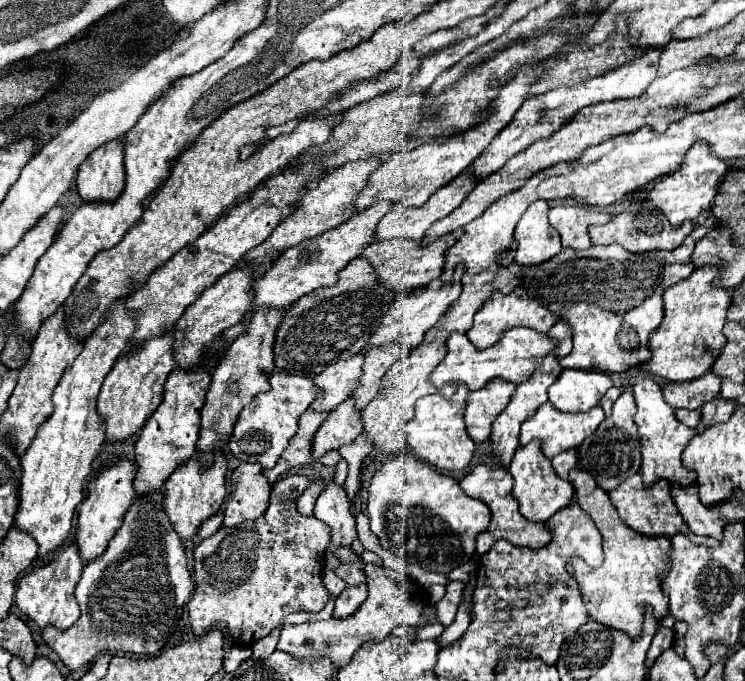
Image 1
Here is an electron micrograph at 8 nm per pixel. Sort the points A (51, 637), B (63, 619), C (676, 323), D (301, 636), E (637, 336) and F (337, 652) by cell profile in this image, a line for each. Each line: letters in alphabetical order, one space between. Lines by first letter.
A
B
C
D F
E

